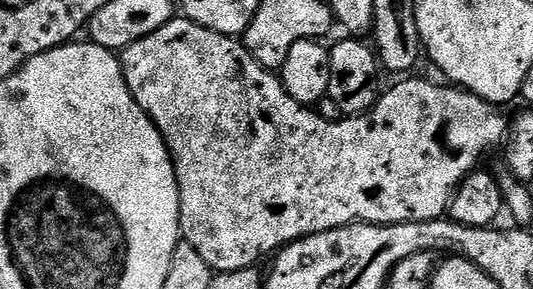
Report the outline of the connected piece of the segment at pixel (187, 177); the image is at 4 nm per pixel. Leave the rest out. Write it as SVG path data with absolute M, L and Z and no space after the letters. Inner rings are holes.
M174 17L170 23L163 25L163 29L159 29L155 33L151 33L151 37L143 37L139 41L135 41L130 47L125 48L119 55L121 68L125 74L127 85L131 89L131 93L135 97L135 101L150 115L153 122L161 128L161 136L165 139L165 144L169 147L169 156L173 158L173 168L177 170L177 184L179 185L179 197L181 198L181 238L193 246L193 251L199 253L199 257L203 257L203 261L209 267L210 271L220 273L222 271L238 271L239 269L247 269L248 267L257 267L260 259L268 260L274 253L286 248L291 243L297 242L298 239L305 238L306 235L318 235L324 231L330 231L336 227L346 227L349 223L418 223L419 221L431 221L432 219L440 219L449 210L449 202L453 200L453 193L457 190L460 183L464 181L472 171L478 170L481 158L488 153L492 147L500 148L507 138L507 119L500 115L498 108L494 104L481 99L478 95L474 95L471 91L466 91L456 85L444 85L440 87L437 83L428 83L425 79L409 79L413 77L405 77L402 83L397 83L393 88L386 90L384 94L377 100L370 111L363 115L354 115L352 117L344 117L337 123L329 123L321 115L318 114L312 106L295 101L295 97L291 97L287 93L287 89L283 86L280 78L274 72L268 71L245 47L244 42L238 41L232 35L220 35L211 29L207 29L198 23L192 23L184 17Z

